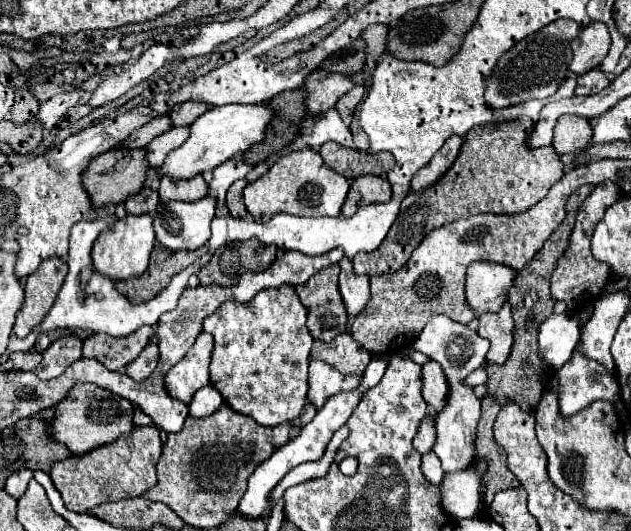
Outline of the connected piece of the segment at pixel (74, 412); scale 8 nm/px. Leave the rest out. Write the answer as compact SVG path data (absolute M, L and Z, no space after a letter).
M76 384L68 396L56 406L56 420L52 422L52 436L58 438L58 442L64 442L70 446L68 450L74 456L86 454L102 444L110 444L118 440L120 436L132 434L134 422L134 404L122 396L116 396L100 386L94 384Z

